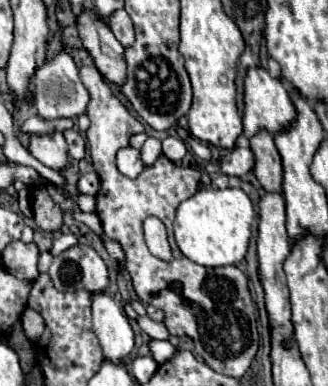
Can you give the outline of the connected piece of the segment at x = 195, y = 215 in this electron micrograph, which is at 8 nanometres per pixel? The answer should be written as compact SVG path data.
M200 188L192 197L188 197L178 205L174 235L180 251L190 261L202 267L236 265L246 255L252 221L254 221L254 207L242 189Z

